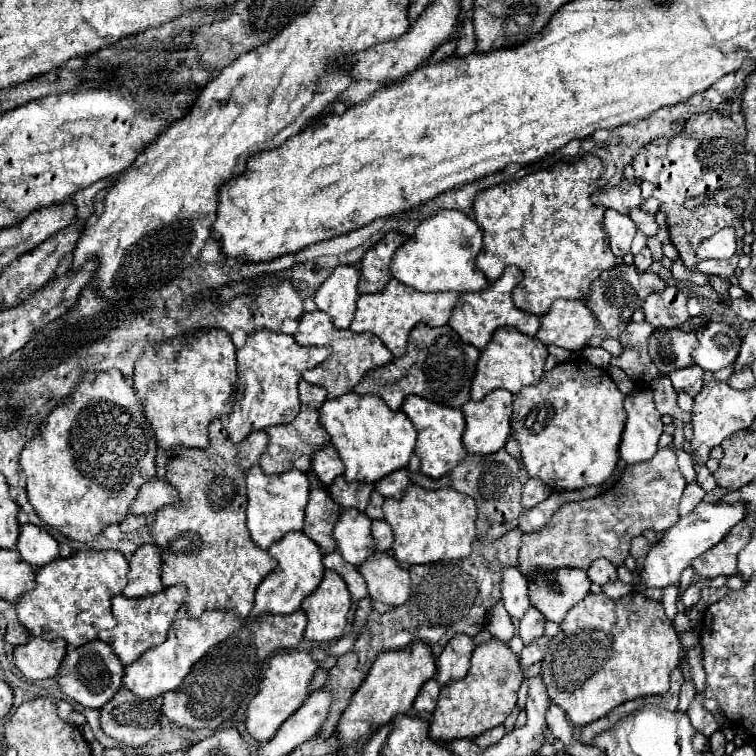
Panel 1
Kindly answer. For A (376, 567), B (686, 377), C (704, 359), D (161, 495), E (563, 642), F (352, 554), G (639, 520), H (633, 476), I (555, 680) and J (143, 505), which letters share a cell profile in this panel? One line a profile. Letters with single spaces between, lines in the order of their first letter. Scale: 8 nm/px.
A
B
C
D J
E I
F
G H

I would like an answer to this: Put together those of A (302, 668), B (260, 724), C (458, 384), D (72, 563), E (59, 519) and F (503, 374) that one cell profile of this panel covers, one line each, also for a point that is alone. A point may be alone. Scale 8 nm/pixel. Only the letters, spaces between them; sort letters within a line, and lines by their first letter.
A B
C
D
E
F

